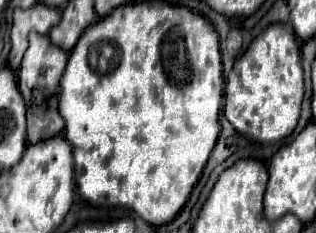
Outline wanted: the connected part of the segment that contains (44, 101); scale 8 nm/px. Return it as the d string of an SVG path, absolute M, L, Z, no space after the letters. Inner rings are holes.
M31 34L29 48L17 70L17 86L27 108L27 142L35 144L63 132L63 118L59 114L59 78L67 66L67 52L51 46L47 36Z

